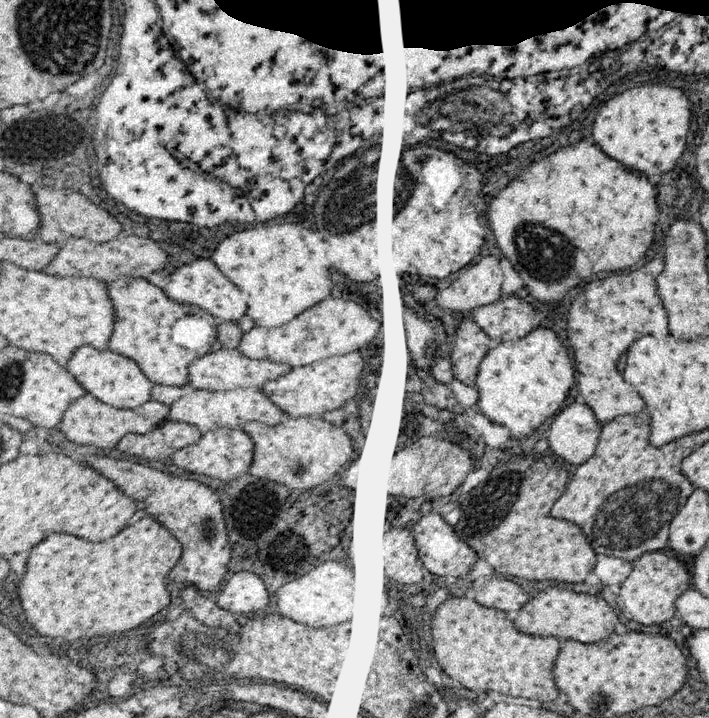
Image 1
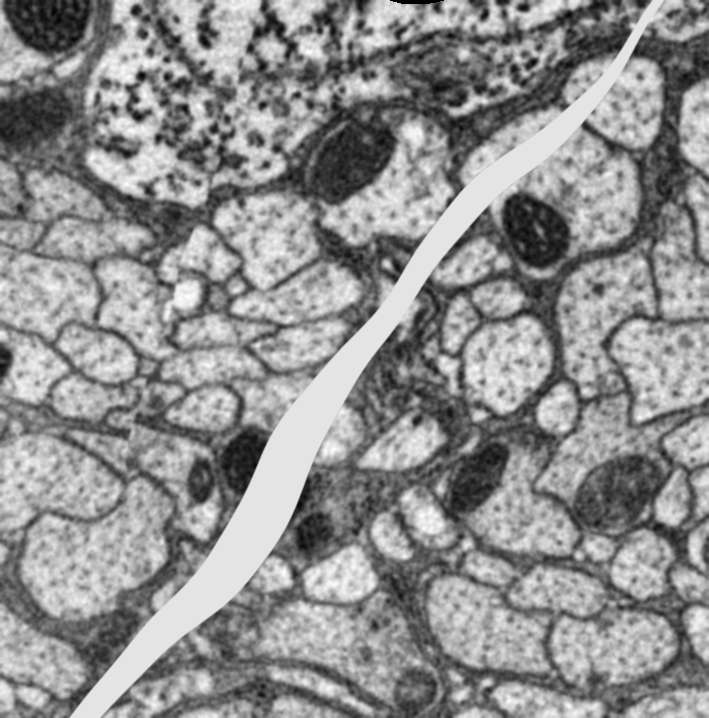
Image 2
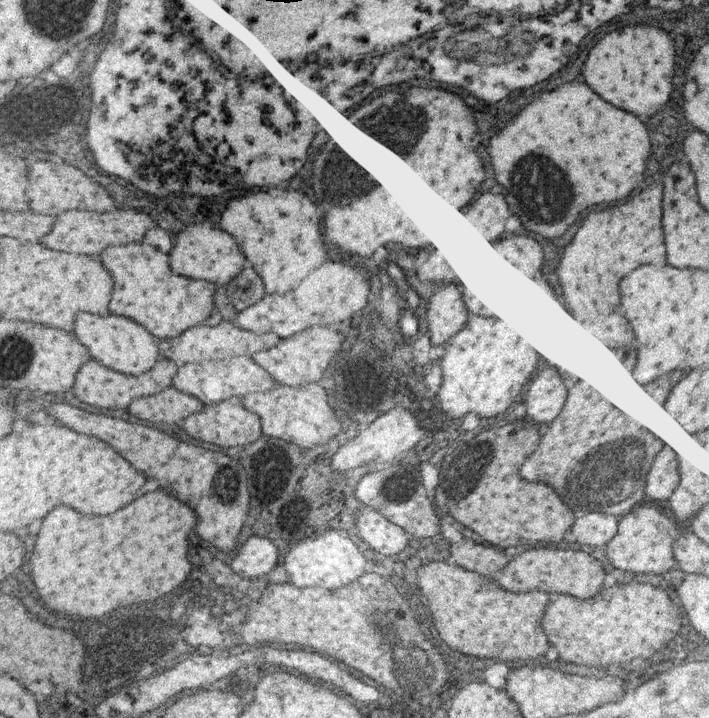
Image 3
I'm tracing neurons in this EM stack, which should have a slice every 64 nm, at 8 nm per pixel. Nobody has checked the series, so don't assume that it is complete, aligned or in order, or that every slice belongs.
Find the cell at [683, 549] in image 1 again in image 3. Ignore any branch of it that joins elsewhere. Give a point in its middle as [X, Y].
[664, 479]

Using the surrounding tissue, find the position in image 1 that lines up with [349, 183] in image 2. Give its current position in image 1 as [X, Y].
[357, 220]

